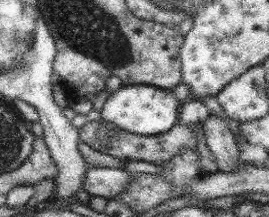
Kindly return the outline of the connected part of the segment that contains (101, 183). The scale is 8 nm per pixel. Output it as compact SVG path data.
M90 166L85 180L84 189L91 196L103 196L115 199L130 184L130 174L124 169Z

